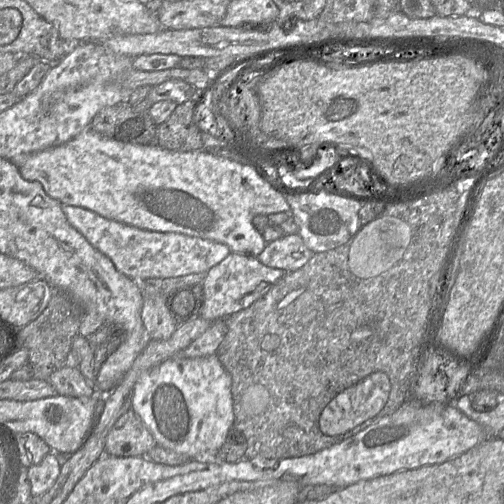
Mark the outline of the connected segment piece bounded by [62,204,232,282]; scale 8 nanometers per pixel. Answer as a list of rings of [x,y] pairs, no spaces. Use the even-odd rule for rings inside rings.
[[[62,204],[62,210],[73,228],[107,256],[119,272],[135,282],[143,282],[150,278],[173,278],[207,273],[232,252],[223,243],[181,233],[140,229],[107,219],[83,207]]]

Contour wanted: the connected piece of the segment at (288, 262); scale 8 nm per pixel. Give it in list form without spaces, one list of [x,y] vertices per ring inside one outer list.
[[[297,233],[267,243],[257,259],[265,266],[291,272],[303,267],[313,254]]]

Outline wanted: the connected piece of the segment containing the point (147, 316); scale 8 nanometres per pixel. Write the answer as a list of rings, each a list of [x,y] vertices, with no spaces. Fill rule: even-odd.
[[[162,296],[144,297],[141,318],[150,337],[155,340],[168,340],[177,328]]]

